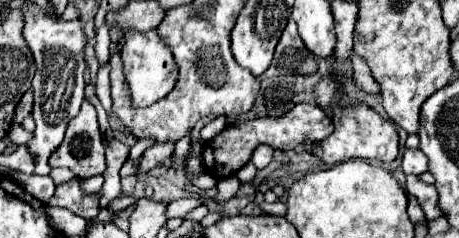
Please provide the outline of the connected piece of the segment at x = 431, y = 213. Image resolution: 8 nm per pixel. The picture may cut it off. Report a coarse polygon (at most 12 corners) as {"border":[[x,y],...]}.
{"border":[[418,176],[405,188],[418,200],[428,222],[442,216],[438,192]]}

